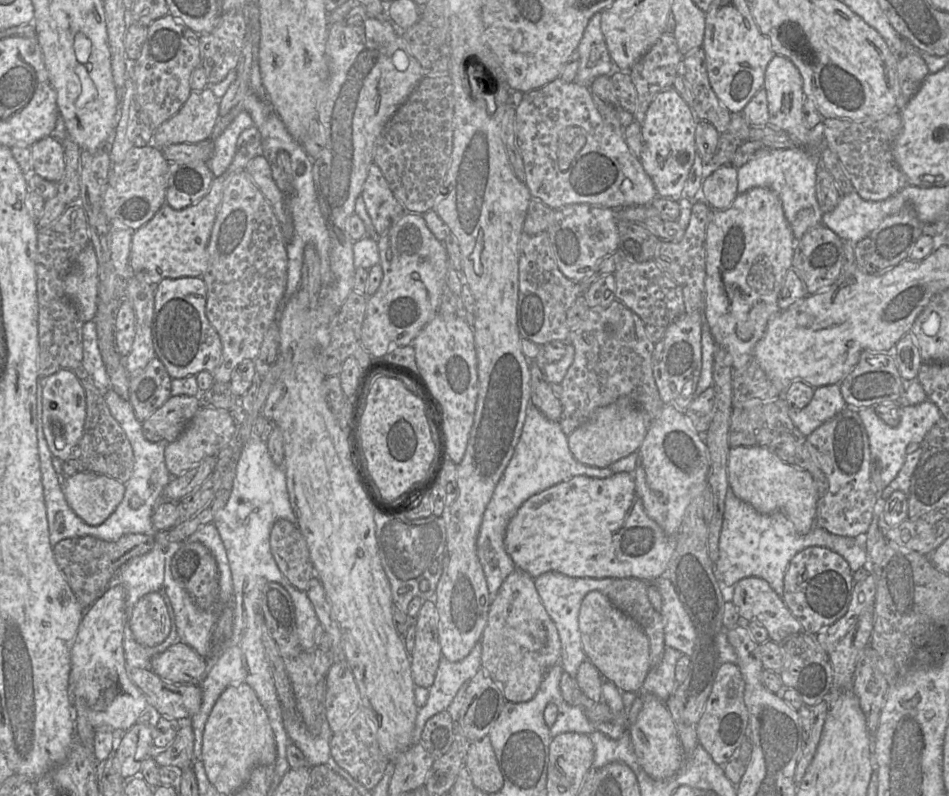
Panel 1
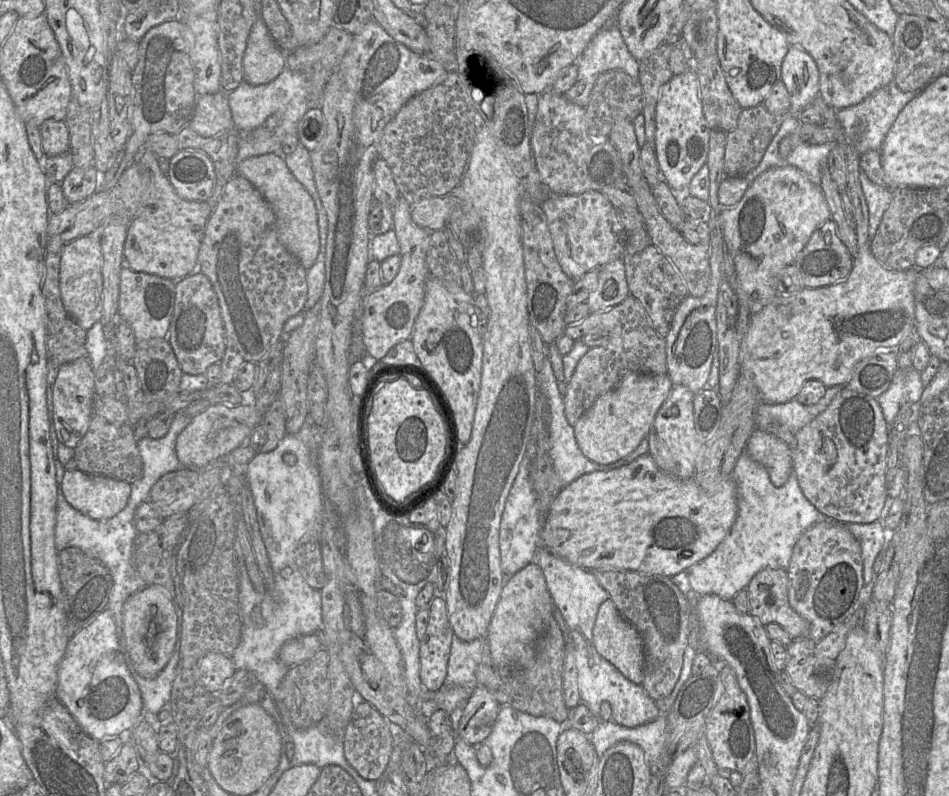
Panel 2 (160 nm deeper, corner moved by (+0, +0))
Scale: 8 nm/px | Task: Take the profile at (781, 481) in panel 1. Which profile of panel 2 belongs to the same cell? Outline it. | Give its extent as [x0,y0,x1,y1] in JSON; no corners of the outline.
[745,429,793,487]

